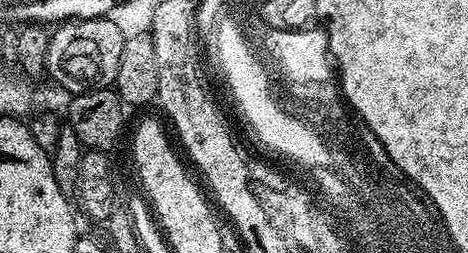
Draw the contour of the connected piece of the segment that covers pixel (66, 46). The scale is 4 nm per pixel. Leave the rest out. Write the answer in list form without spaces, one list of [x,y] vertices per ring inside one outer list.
[[[108,16],[56,25],[51,31],[51,38],[47,40],[46,73],[51,74],[53,81],[68,86],[72,95],[110,87],[119,71],[124,41],[120,29]]]

